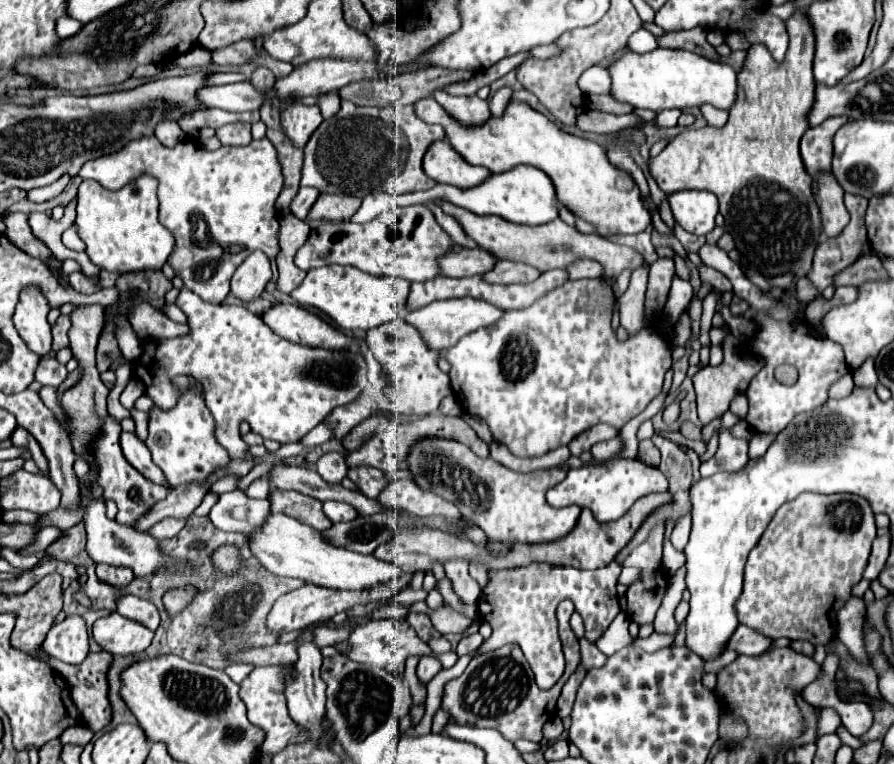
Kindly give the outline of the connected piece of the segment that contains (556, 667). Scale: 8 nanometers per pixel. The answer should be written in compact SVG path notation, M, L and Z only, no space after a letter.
M611 562L599 570L577 570L571 566L551 566L551 564L529 564L527 568L489 572L491 582L479 598L479 614L493 628L489 640L483 642L481 652L501 648L505 644L519 644L531 670L537 678L537 686L549 690L564 672L565 658L562 643L557 634L557 604L571 600L585 624L585 638L595 642L621 612L617 596L617 578L621 566Z

